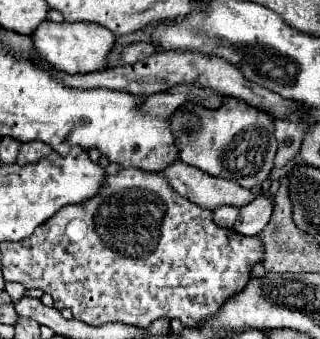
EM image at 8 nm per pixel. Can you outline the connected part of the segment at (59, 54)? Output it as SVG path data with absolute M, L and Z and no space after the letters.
M43 22L35 34L33 34L33 44L37 52L41 52L49 64L53 64L57 70L65 74L89 74L89 72L99 72L107 68L109 62L109 52L117 44L117 38L113 32L99 24L85 24L85 22Z

